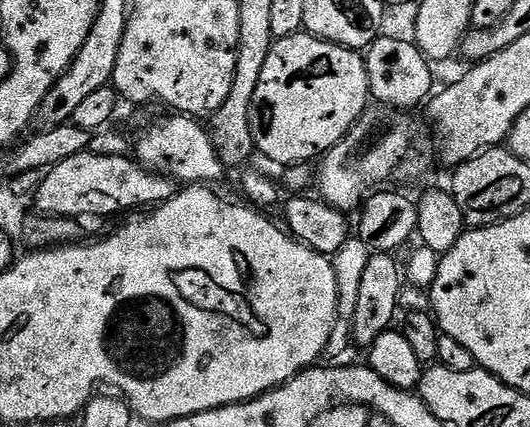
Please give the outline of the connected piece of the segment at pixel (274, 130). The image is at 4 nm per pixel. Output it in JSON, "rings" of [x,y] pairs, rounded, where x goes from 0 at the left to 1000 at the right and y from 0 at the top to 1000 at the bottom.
{"rings":[[[581,75],[521,91],[504,131],[504,150],[496,150],[496,169],[489,169],[489,197],[470,246],[483,358],[525,379],[530,393],[589,382],[589,370],[604,372],[626,342],[640,337],[640,328],[658,316],[658,302],[679,281],[698,239],[689,138],[675,119],[611,98]]]}

